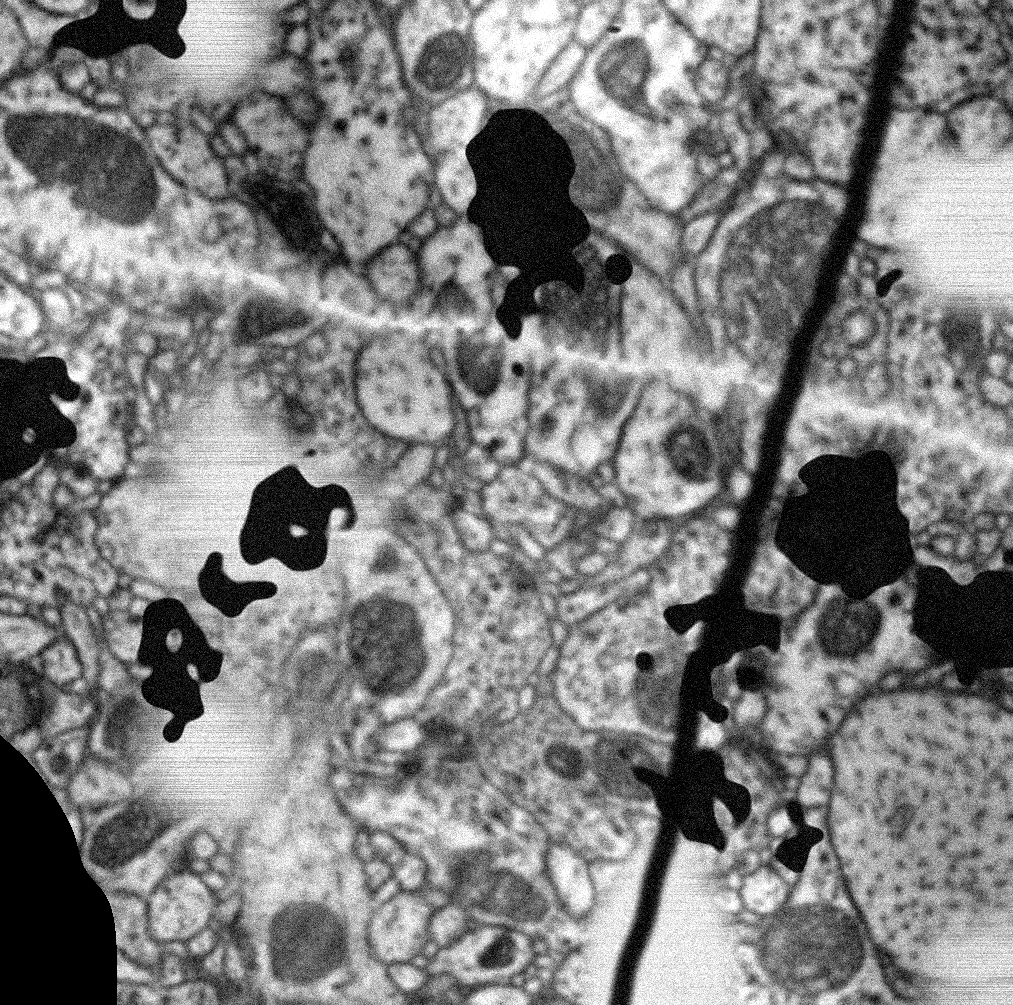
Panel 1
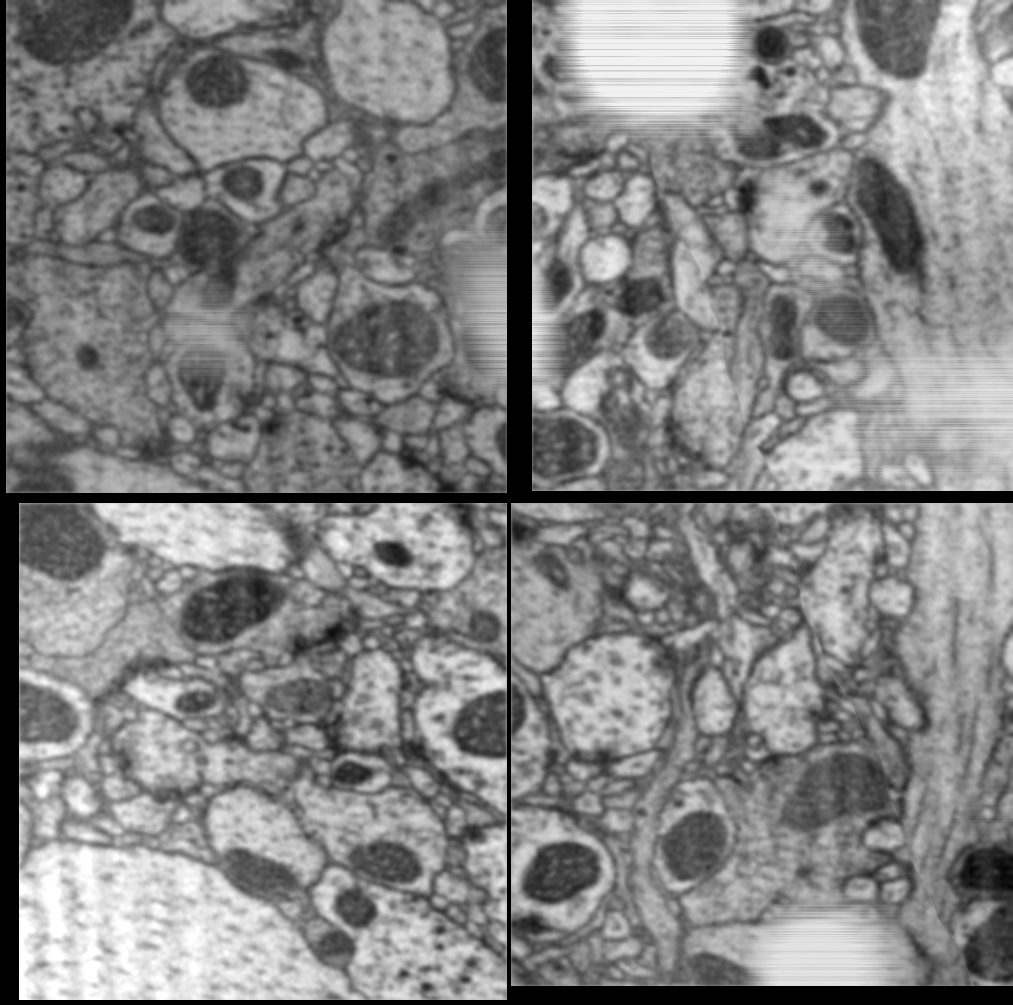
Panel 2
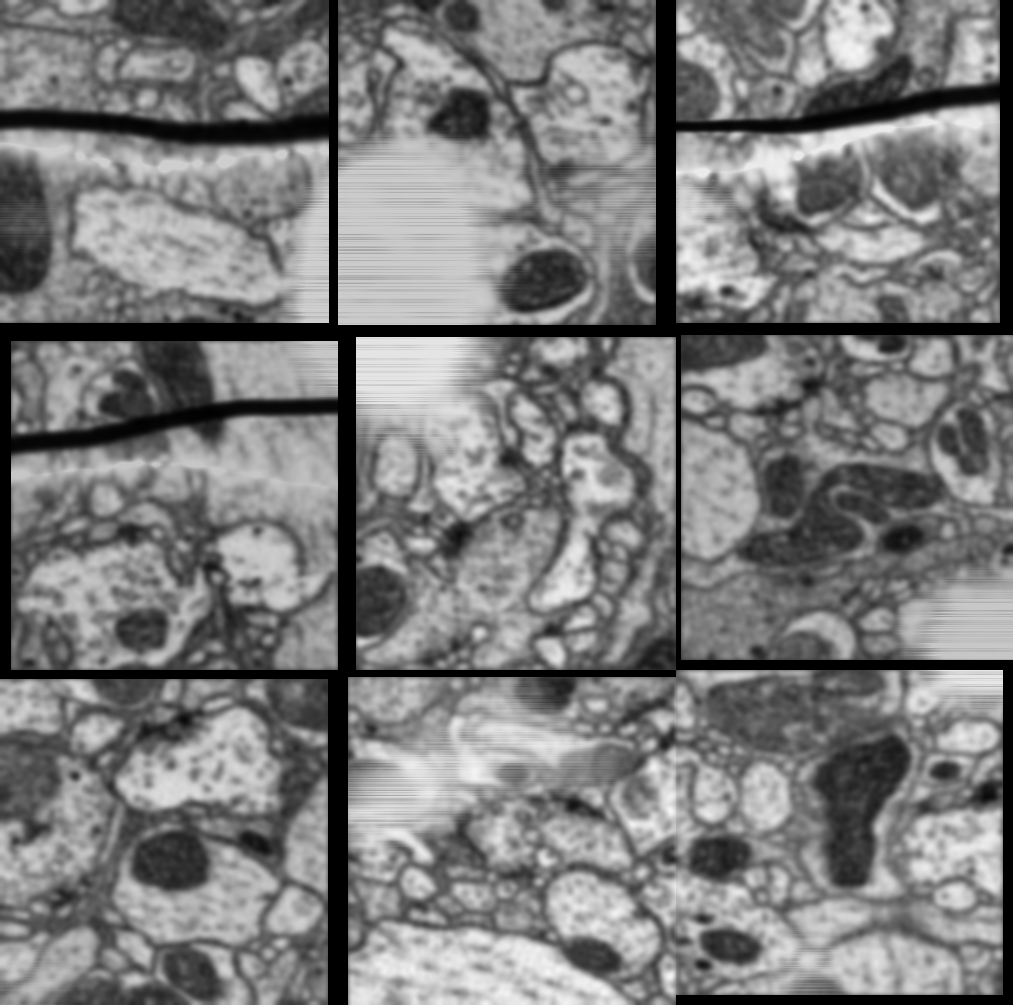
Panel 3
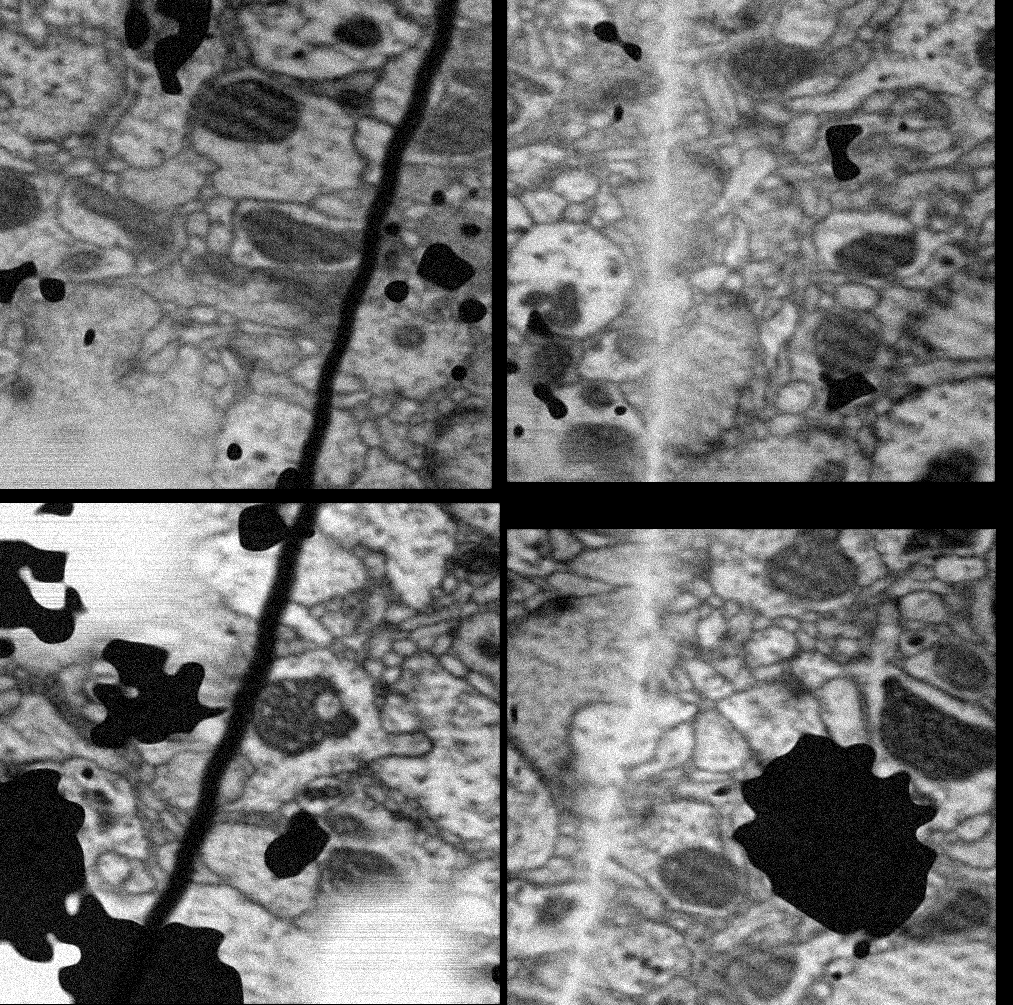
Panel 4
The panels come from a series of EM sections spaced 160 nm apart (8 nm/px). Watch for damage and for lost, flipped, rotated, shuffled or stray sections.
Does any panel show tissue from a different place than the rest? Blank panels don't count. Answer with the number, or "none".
1

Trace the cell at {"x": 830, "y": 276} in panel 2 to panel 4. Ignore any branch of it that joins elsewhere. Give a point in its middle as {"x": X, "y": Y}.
{"x": 859, "y": 299}

